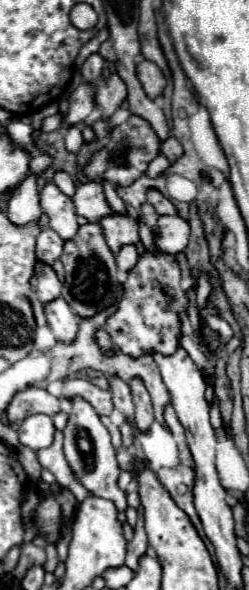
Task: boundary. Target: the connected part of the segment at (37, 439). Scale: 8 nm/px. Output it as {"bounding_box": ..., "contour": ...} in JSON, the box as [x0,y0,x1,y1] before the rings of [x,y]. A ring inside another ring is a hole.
{"bounding_box":[19,414,53,450],"contour":[[[33,414],[25,418],[19,426],[19,442],[31,450],[47,448],[53,442],[53,420],[45,414]]]}

